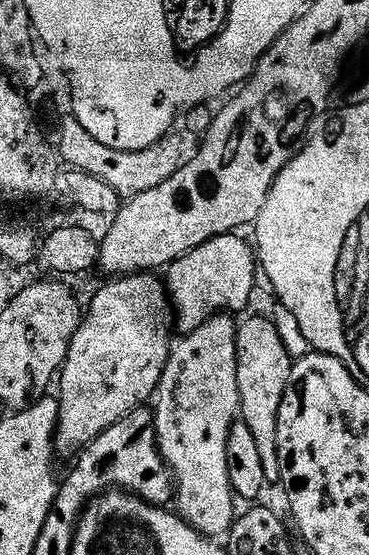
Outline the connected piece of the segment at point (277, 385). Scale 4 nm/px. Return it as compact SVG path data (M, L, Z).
M250 318L247 322L237 323L238 335L238 401L240 403L240 420L248 426L255 437L257 451L263 464L267 483L281 483L280 456L276 448L276 432L278 431L278 413L284 400L284 392L288 388L292 359L288 348L284 348L284 340L280 340L280 332L276 332L273 321L266 318Z

